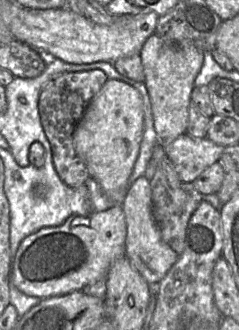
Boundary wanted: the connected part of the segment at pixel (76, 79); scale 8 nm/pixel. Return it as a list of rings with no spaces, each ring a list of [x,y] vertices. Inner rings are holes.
[[[101,70],[67,72],[50,79],[41,90],[38,102],[41,124],[52,148],[56,172],[69,187],[80,187],[90,178],[86,164],[74,148],[73,134],[90,101],[108,79]]]

